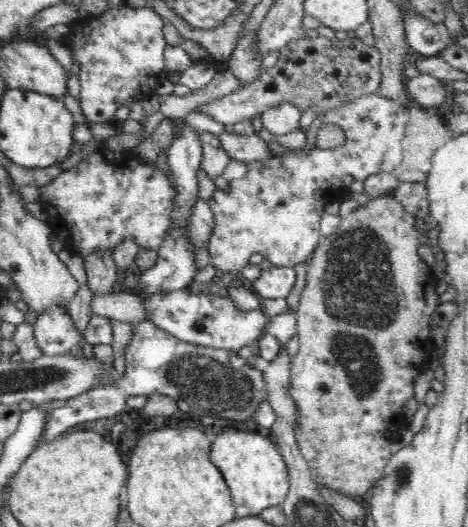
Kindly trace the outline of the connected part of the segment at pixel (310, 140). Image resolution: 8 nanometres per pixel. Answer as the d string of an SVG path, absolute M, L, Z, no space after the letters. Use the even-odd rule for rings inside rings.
M379 92L361 96L352 104L317 116L309 127L303 129L307 136L303 153L272 155L266 160L248 163L249 170L243 178L228 180L226 190L214 187L212 196L208 198L215 216L214 232L209 238L207 248L210 263L224 274L236 275L250 264L250 256L254 252L262 254L263 258L270 261L274 267L293 267L310 261L321 238L319 226L320 218L325 214L324 206L330 202L340 201L349 193L348 186L354 180L365 180L368 176L379 172L391 173L402 162L400 140L404 136L404 126L408 118L409 111L404 111L398 103L380 96ZM324 124L336 124L338 128L342 128L346 135L342 146L326 150L316 147L316 133Z

